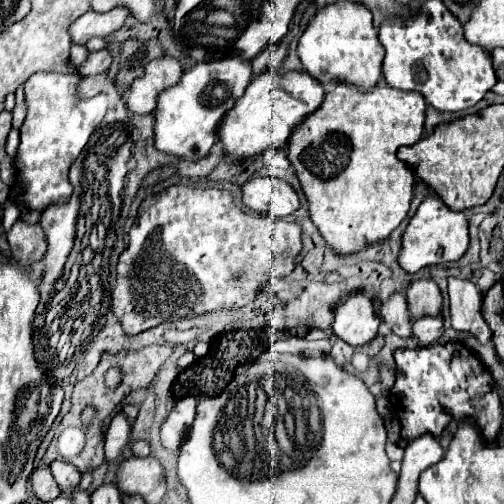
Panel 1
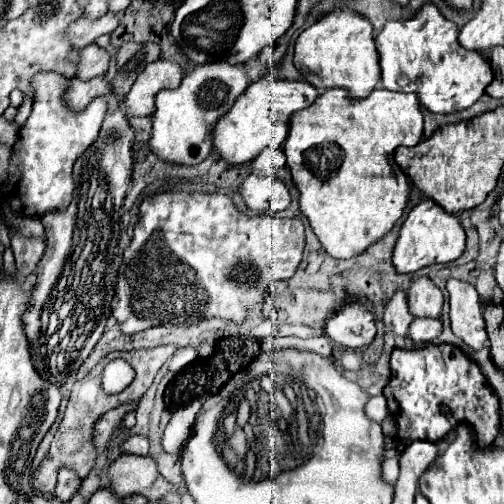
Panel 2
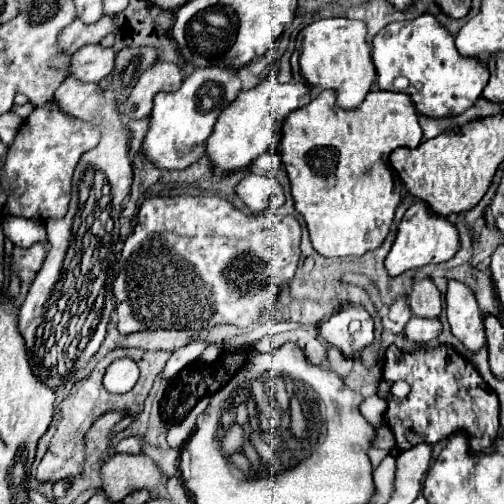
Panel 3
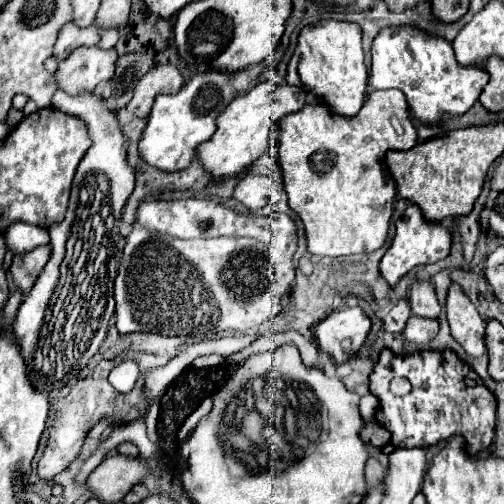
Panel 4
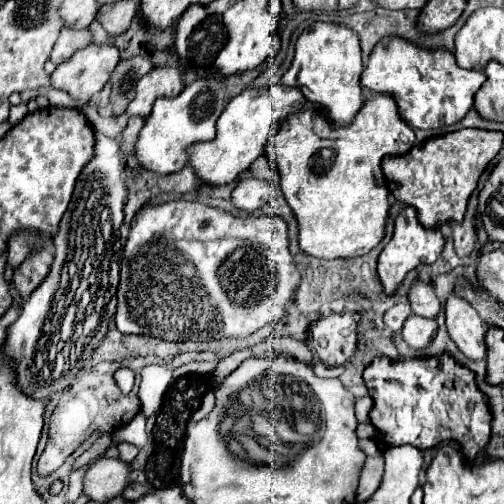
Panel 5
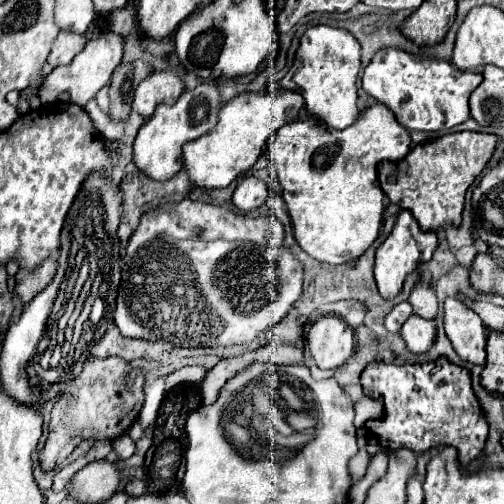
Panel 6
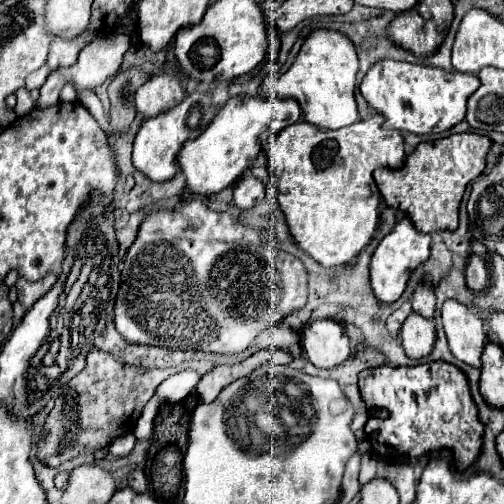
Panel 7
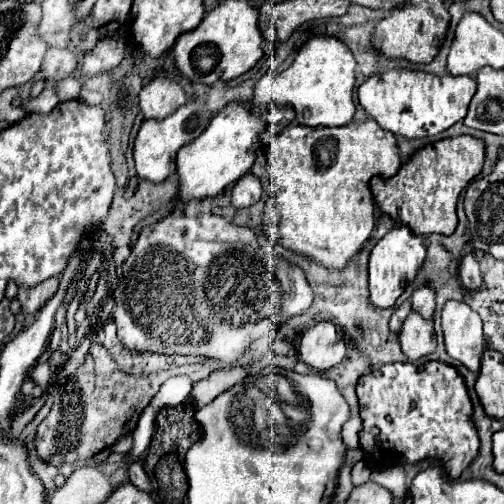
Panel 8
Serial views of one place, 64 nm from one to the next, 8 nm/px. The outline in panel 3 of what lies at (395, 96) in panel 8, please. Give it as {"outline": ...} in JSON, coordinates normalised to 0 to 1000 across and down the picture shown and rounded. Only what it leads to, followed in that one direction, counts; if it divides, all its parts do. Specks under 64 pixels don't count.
{"outline":[[[837,28],[821,40],[778,44],[738,79],[738,115],[750,143],[746,167],[758,179],[782,179],[782,159],[806,151],[813,171],[802,179],[813,187],[825,218],[845,230],[905,230],[925,222],[968,167],[972,143],[948,115],[917,111],[901,91],[901,71],[857,28]]]}

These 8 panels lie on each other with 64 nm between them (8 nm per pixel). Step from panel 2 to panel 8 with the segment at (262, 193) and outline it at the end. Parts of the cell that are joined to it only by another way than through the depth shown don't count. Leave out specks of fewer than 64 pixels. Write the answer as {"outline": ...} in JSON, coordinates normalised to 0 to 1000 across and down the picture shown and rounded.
{"outline":[[[484,345],[464,369],[460,369],[460,409],[488,413],[508,405],[520,393],[520,361],[504,345]]]}

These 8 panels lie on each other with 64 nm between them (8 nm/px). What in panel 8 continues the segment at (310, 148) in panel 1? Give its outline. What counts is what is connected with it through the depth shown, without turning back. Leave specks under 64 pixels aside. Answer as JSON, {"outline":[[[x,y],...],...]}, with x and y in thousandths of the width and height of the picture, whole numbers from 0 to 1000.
{"outline":[[[730,234],[714,246],[687,246],[679,250],[675,258],[671,254],[611,254],[603,246],[575,246],[571,254],[563,254],[556,266],[522,276],[520,266],[520,286],[528,286],[528,313],[530,325],[528,335],[536,345],[540,345],[540,357],[548,365],[552,385],[544,385],[544,401],[548,401],[548,413],[556,421],[556,448],[552,448],[552,468],[556,468],[556,484],[599,504],[599,508],[611,508],[611,512],[623,512],[631,524],[639,524],[643,532],[683,532],[690,524],[690,516],[722,488],[722,480],[734,472],[738,456],[742,456],[742,444],[746,444],[746,433],[742,433],[742,417],[746,417],[746,401],[742,401],[742,389],[738,389],[738,377],[734,377],[734,353],[754,345],[754,349],[778,349],[794,337],[798,321],[794,321],[794,298],[790,298],[790,282],[786,282],[786,270],[778,262],[762,262],[754,258],[754,250],[746,246],[746,238]]]}

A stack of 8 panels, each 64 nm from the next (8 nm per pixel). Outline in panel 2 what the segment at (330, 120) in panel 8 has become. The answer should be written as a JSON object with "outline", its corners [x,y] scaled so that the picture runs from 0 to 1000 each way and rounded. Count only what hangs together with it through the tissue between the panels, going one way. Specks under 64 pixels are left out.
{"outline":[[[671,16],[635,32],[591,71],[583,127],[599,143],[599,155],[627,175],[687,175],[698,194],[730,190],[754,163],[754,119],[742,83],[742,56],[726,32],[690,16]]]}

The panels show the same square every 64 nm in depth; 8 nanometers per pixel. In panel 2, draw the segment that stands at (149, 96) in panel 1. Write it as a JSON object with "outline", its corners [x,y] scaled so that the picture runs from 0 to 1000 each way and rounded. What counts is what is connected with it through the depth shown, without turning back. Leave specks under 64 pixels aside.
{"outline":[[[317,115],[286,135],[246,194],[254,230],[302,230],[306,194],[325,175],[349,175],[361,159],[361,135],[345,119]]]}

